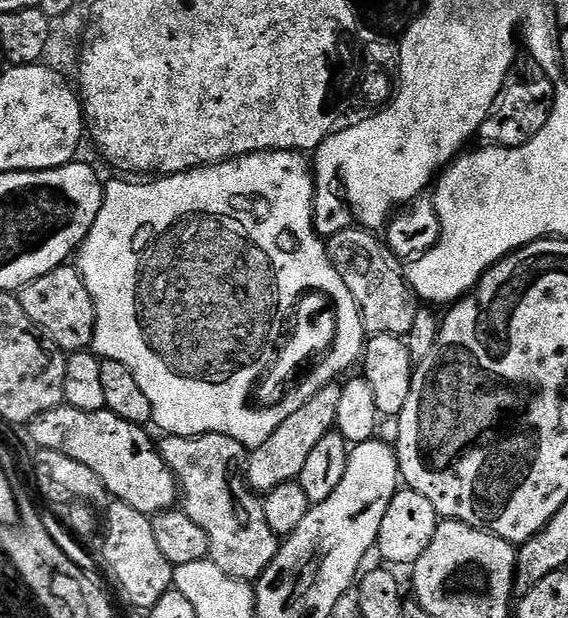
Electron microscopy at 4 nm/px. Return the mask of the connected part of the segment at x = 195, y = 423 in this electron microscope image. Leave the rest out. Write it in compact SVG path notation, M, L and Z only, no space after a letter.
M273 150L269 153L249 153L243 157L233 157L230 161L223 161L217 165L204 165L201 169L190 169L186 173L176 173L173 175L162 175L157 179L150 179L147 185L133 185L130 181L114 181L105 186L102 194L102 206L100 207L100 215L96 215L96 223L92 223L92 227L88 231L88 235L82 240L82 244L76 254L76 268L78 274L84 279L84 283L88 287L88 295L92 295L94 306L96 307L96 327L94 328L93 352L99 358L115 361L116 363L124 363L124 367L128 367L128 371L132 371L132 375L136 379L136 383L140 383L140 391L144 391L148 403L152 403L152 415L154 416L153 424L159 425L163 430L163 434L171 437L199 437L205 433L219 433L220 435L229 435L232 439L243 442L247 450L253 451L256 447L260 447L260 443L264 439L268 439L268 435L275 430L277 421L282 417L287 417L294 410L294 402L300 387L312 385L315 382L314 373L278 373L278 367L272 367L274 361L280 363L280 355L284 355L284 343L292 341L294 337L298 339L300 333L304 333L304 329L308 331L308 327L302 327L300 321L300 309L302 303L306 299L321 299L326 303L328 313L334 312L334 307L328 299L328 295L324 295L323 290L317 289L317 285L326 285L326 281L330 279L330 268L334 264L330 262L330 257L326 254L326 241L319 237L314 231L314 175L312 165L309 160L301 153L289 153L288 151Z

